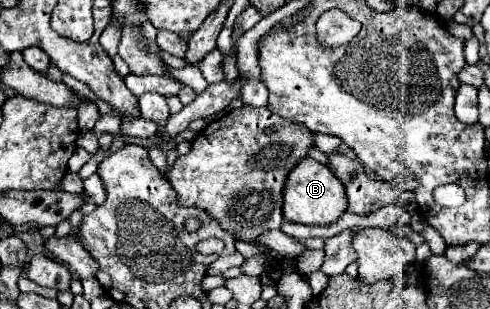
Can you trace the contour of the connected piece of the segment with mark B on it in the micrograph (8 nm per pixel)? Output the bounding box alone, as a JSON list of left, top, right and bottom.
[284,158,348,226]

